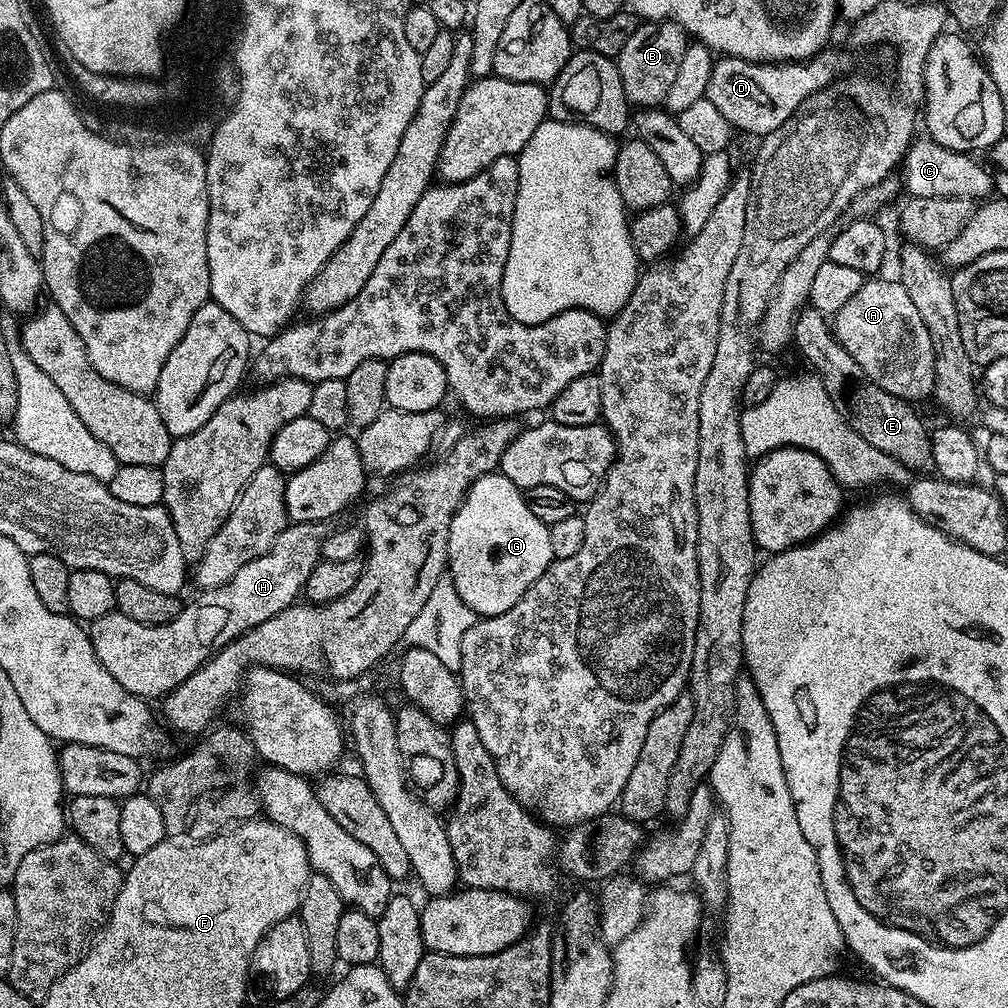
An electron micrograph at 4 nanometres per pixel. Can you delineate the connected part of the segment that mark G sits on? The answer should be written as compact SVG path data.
M498 470L479 476L468 488L464 501L450 522L448 566L458 597L477 617L497 616L551 566L550 527L526 506L524 492Z

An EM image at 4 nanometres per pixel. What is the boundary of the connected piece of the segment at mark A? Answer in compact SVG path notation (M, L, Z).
M880 278L865 279L858 294L854 294L854 298L850 298L850 302L846 302L846 306L842 306L842 310L836 312L836 341L850 354L850 358L854 358L854 362L858 362L858 366L862 366L862 370L866 370L866 378L882 386L882 390L909 402L924 400L927 396L929 399L936 391L934 346L930 342L930 330L926 330L926 325L922 322L910 294L906 294L906 286L902 286L899 279L876 279Z

